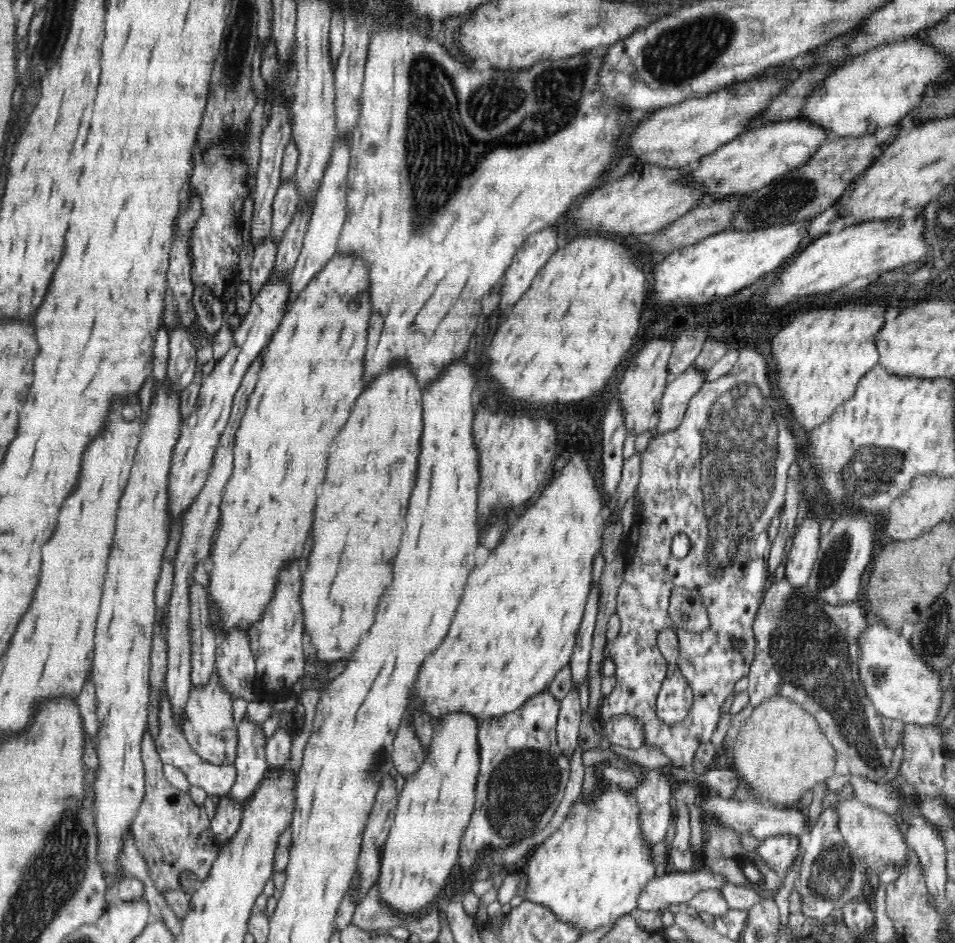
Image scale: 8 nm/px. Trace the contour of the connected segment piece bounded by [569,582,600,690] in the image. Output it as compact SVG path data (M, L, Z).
M600 583L590 586L589 597L585 606L584 616L578 631L576 647L571 656L569 666L573 676L572 687L579 690L584 677L588 674L590 656L593 644L594 626L596 626L596 616L598 616L598 606L600 606Z

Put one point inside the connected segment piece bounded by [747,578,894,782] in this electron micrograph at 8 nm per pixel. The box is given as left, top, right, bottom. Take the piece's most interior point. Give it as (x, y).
(805, 649)

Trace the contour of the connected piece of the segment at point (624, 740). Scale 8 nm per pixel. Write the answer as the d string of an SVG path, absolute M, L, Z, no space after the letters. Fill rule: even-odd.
M614 715L605 721L604 738L610 744L637 749L644 744L644 729L642 723L630 715Z

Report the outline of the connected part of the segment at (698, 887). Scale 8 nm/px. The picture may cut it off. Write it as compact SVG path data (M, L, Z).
M703 867L701 870L693 870L690 872L673 872L666 871L665 873L659 873L654 877L645 887L640 891L637 908L640 910L661 910L666 914L666 908L677 904L683 909L688 910L688 902L691 898L694 898L700 891L706 889L716 889L720 891L722 886L726 886L728 881L722 877L722 875L714 874L708 867Z

